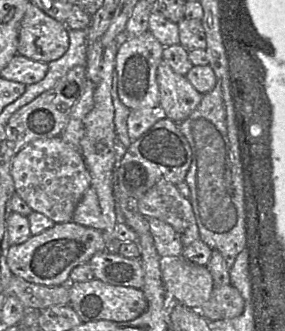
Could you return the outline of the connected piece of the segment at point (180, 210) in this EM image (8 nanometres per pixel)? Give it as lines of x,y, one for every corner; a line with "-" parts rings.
168,181
157,182
136,201
136,208
145,217
157,218
171,225
180,235
184,248
200,239
192,204
189,198
180,193
176,184

